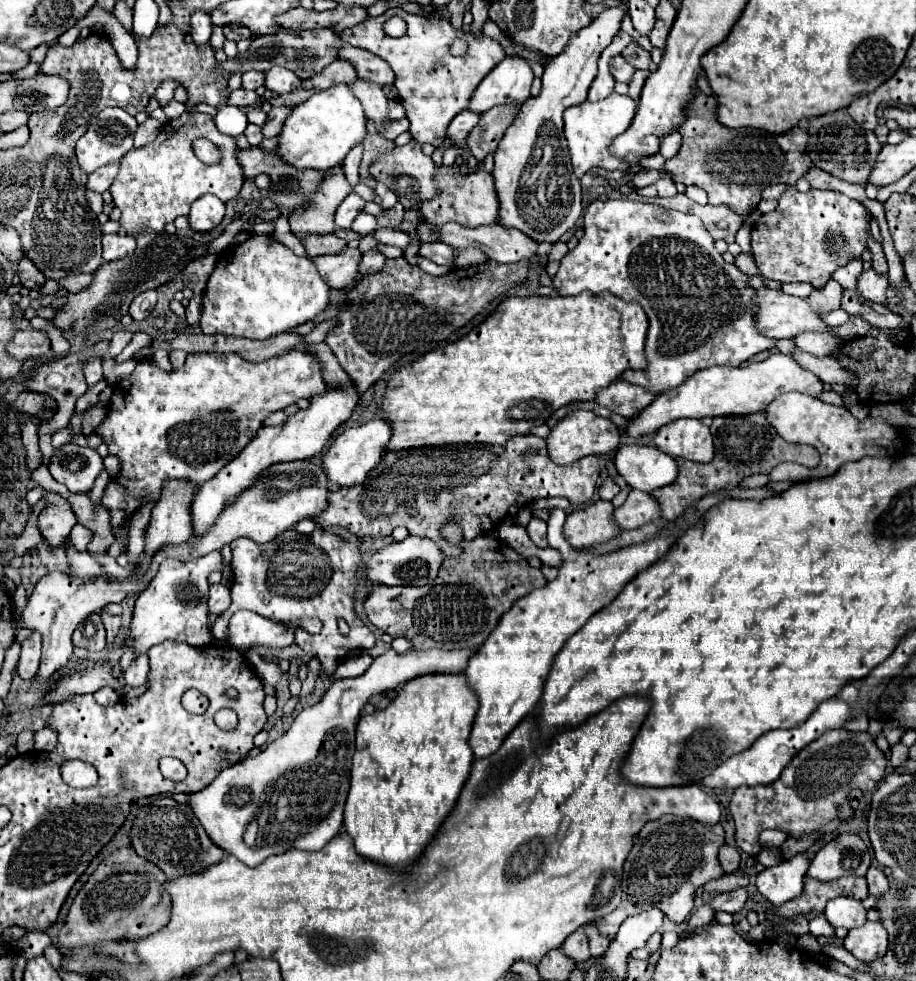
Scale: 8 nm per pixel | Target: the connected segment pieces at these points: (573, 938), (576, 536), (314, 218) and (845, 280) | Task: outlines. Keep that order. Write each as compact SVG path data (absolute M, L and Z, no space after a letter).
M582 929L574 931L562 945L562 951L566 957L570 957L574 963L588 961L588 939Z
M596 501L584 511L572 511L564 523L564 537L572 547L584 549L606 543L620 535L620 527L612 521L612 503Z
M336 165L328 171L328 175L322 179L320 187L304 207L296 207L290 211L288 221L290 229L298 239L304 239L308 235L330 235L336 225L332 223L334 211L344 201L346 195L352 193L350 183L344 177L342 165Z
M858 257L858 259L852 259L848 265L840 267L832 277L834 277L842 287L856 291L856 279L858 279L860 273L862 273L862 259Z

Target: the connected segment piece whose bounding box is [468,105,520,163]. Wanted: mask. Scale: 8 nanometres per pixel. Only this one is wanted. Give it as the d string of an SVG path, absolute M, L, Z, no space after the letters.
M500 105L480 117L478 125L472 129L472 135L468 137L468 149L476 161L482 163L486 155L496 151L498 141L502 139L510 123L516 119L518 111L520 107Z

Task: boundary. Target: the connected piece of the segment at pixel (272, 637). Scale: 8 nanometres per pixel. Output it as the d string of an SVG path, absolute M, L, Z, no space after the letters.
M238 611L230 619L230 639L228 643L238 651L248 651L250 647L264 645L268 649L280 649L294 643L296 629L308 633L320 633L322 623L318 619L300 619L290 623L276 623L254 611Z

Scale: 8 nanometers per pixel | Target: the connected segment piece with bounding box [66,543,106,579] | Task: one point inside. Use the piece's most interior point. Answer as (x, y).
(83, 565)

